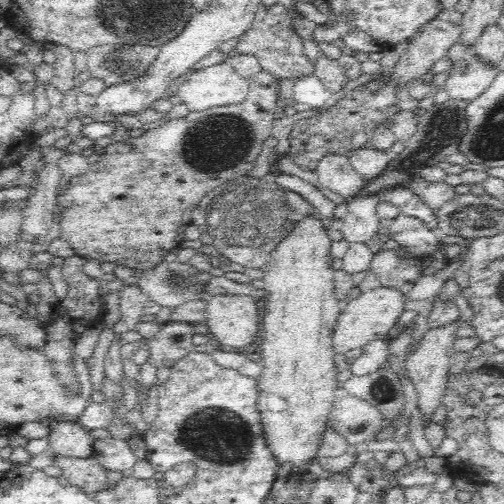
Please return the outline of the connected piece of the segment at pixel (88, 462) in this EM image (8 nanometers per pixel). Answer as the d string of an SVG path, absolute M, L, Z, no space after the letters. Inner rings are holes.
M55 456L57 462L54 465L62 468L62 476L76 488L81 489L86 496L96 499L96 494L102 490L110 489L107 470L92 458L66 458L65 456Z

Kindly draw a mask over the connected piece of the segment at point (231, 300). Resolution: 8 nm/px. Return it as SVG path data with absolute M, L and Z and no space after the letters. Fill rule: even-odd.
M238 294L216 295L210 297L206 307L206 322L210 330L210 336L215 336L221 344L230 348L242 348L252 344L260 333L260 314L256 301L249 296Z

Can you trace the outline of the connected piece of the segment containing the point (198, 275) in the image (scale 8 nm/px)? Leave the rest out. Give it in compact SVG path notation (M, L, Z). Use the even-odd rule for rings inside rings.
M162 261L139 276L138 286L161 308L175 310L186 302L205 300L206 286L213 271L202 271L190 264Z

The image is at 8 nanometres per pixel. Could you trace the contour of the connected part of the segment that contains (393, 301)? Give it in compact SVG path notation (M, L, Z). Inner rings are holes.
M380 286L372 292L364 292L358 298L343 303L342 314L334 330L334 352L345 353L354 348L363 348L366 343L392 339L399 330L398 322L406 312L407 294L394 288Z

